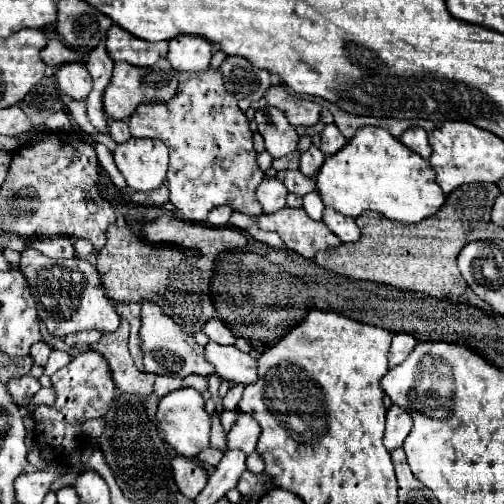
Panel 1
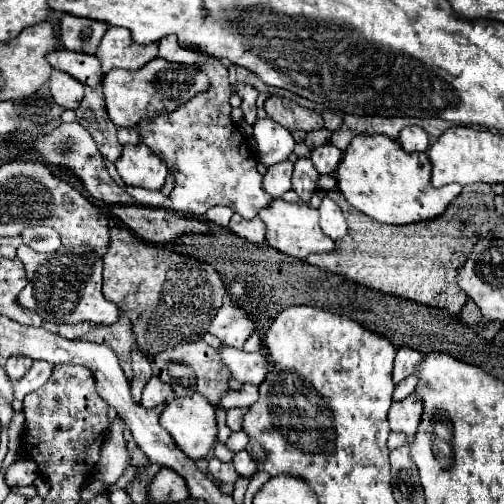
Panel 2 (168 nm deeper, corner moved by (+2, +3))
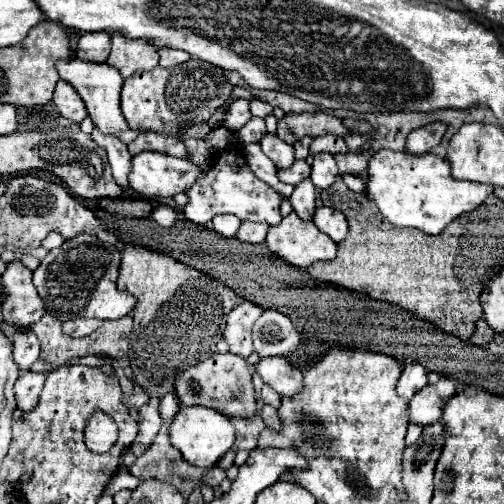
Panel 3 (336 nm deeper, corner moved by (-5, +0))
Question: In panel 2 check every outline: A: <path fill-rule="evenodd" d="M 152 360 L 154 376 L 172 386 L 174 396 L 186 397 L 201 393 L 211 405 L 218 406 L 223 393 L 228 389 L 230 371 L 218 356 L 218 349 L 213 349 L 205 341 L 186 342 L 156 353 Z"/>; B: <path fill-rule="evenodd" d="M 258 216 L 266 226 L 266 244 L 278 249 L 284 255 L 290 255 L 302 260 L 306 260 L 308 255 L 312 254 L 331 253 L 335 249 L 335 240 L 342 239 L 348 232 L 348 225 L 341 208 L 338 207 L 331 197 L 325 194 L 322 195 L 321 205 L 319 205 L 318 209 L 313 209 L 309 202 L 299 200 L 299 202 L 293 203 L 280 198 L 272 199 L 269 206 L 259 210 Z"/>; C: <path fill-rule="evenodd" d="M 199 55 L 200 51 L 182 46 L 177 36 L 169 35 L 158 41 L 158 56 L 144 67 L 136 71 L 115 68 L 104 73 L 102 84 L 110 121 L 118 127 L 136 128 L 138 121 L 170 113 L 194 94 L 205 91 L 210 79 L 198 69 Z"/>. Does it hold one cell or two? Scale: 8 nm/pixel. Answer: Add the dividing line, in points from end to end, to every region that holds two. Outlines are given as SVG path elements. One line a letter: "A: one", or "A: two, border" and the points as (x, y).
A: one
B: two, border (318, 209), (320, 228), (334, 240)
C: two, border (158, 56), (174, 63), (196, 65)

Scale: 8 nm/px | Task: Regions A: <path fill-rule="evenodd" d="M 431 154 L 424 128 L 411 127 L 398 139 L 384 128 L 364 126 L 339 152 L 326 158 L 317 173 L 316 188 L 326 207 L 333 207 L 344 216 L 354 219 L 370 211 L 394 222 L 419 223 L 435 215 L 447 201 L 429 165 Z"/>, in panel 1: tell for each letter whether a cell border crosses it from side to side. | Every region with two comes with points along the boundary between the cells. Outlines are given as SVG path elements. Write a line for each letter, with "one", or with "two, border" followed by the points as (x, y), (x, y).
A: two, border (399, 140), (416, 154), (427, 159)

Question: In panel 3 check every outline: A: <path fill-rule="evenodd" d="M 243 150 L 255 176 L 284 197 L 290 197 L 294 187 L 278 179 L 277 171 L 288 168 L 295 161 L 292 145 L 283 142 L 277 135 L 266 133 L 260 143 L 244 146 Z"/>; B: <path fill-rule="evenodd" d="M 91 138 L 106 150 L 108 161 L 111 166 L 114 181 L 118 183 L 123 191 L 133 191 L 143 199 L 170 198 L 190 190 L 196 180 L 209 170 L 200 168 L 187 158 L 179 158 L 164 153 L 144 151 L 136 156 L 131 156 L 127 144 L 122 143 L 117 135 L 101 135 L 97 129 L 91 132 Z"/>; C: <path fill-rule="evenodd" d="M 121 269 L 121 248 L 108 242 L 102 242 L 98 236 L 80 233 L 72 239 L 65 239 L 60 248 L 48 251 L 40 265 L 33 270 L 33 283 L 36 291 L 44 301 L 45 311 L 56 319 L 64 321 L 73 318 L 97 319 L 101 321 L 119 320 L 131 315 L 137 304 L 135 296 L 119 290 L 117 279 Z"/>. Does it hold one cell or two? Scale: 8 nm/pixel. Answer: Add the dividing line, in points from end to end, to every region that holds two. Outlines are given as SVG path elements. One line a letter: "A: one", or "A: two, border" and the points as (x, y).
A: two, border (260, 143), (261, 151), (277, 170)
B: two, border (133, 157), (130, 161), (131, 169), (128, 175), (131, 189)
C: one

